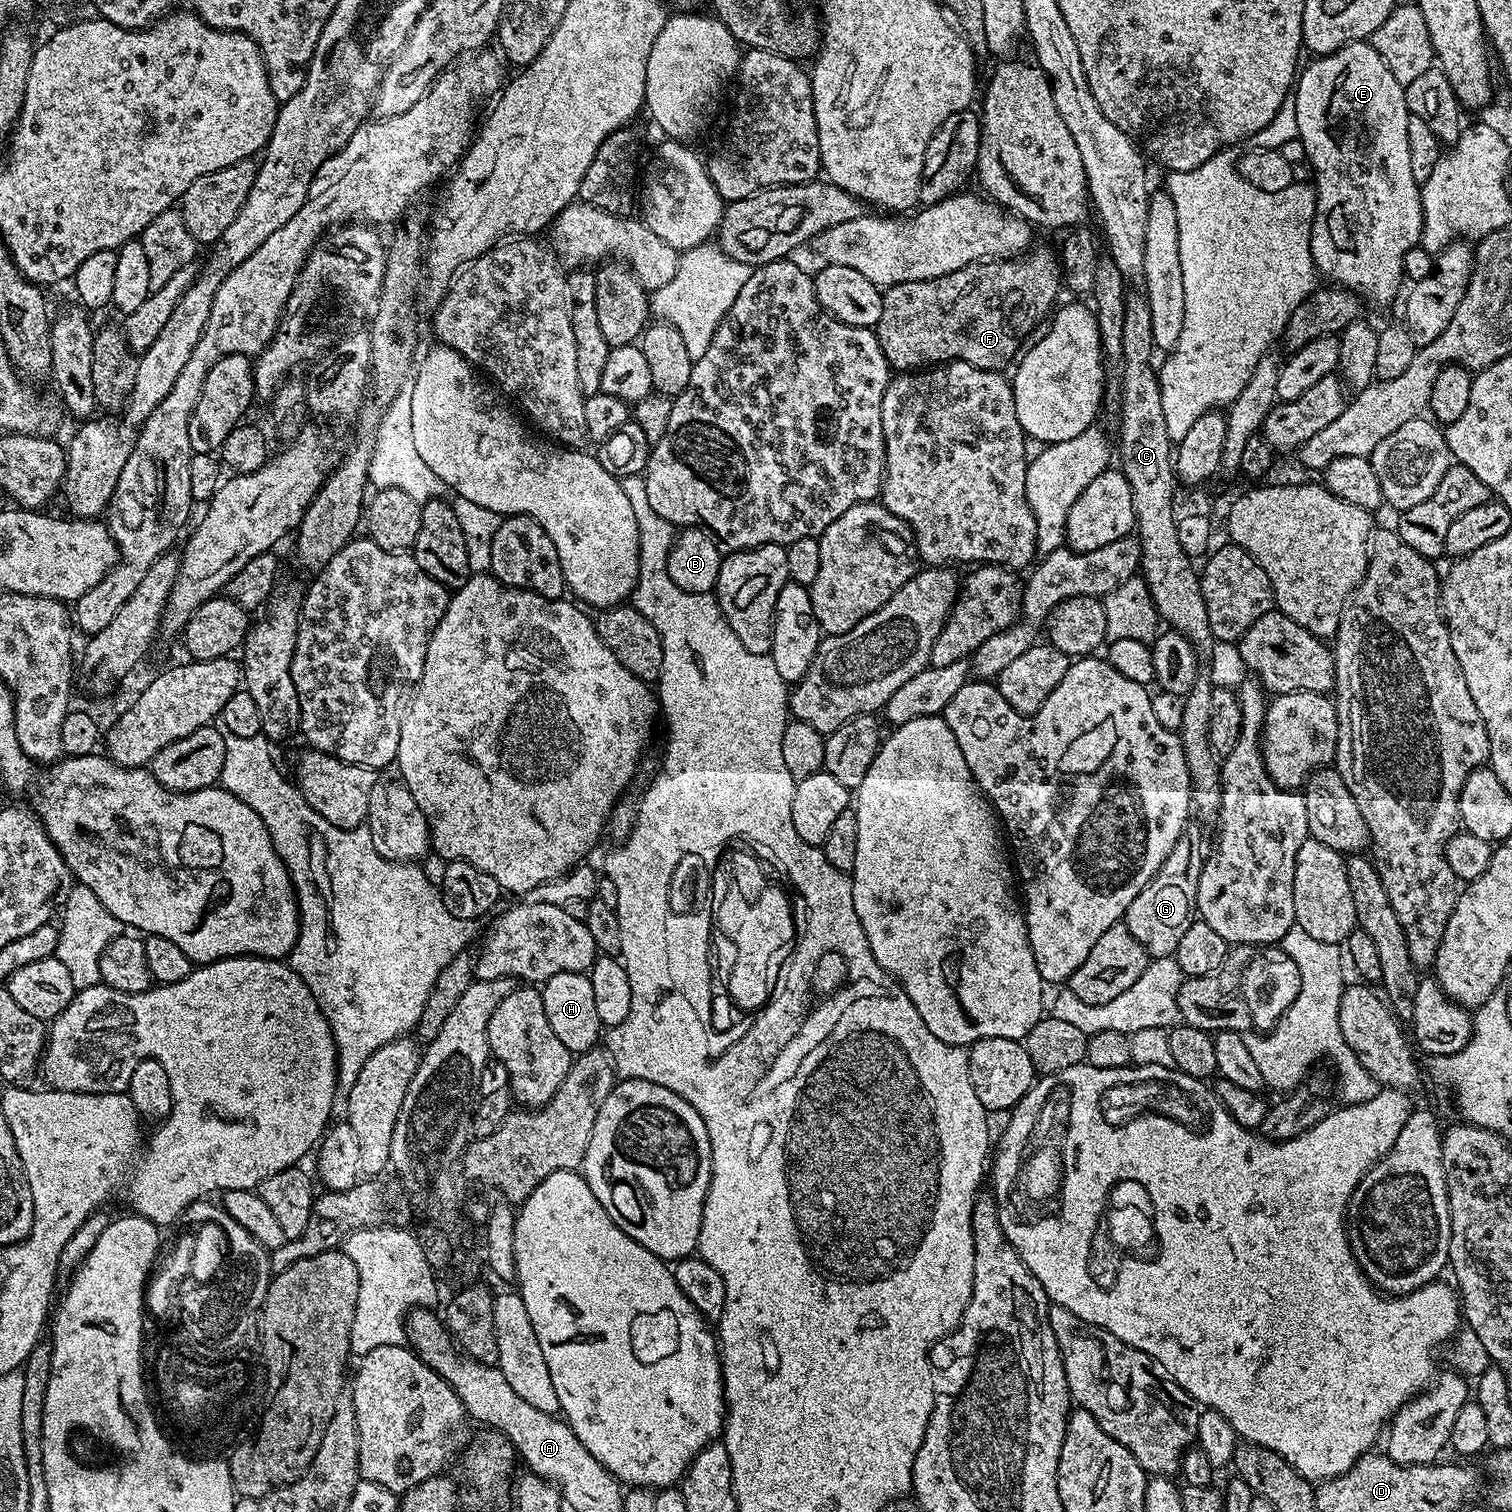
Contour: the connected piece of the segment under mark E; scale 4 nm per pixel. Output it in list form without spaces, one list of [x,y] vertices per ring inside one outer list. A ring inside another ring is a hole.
[[[1362,40],[1350,42],[1337,52],[1313,61],[1305,68],[1303,65],[1295,81],[1294,99],[1298,118],[1296,134],[1305,147],[1307,163],[1316,171],[1316,213],[1310,238],[1316,271],[1328,279],[1325,281],[1350,289],[1365,301],[1388,304],[1401,295],[1400,283],[1406,280],[1406,250],[1417,247],[1423,234],[1421,185],[1414,182],[1410,170],[1410,113],[1404,97],[1405,85],[1390,74],[1390,66],[1386,66],[1378,50]]]

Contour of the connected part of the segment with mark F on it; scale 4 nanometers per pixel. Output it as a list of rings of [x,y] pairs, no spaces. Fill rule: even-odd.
[[[1039,247],[1029,251],[1019,258],[968,264],[965,268],[959,268],[950,274],[939,276],[933,280],[911,280],[910,282],[893,284],[892,287],[883,289],[882,318],[878,318],[874,331],[878,342],[882,346],[882,354],[888,359],[889,369],[895,370],[897,373],[911,372],[913,370],[923,369],[925,366],[943,364],[950,360],[965,360],[966,363],[972,364],[976,368],[985,368],[991,372],[1000,372],[1004,370],[1004,367],[1006,367],[1008,363],[1011,365],[1013,361],[1017,359],[1018,353],[1021,351],[1020,343],[1031,334],[1032,327],[1034,327],[1044,315],[1047,317],[1049,313],[1053,311],[1054,305],[1057,303],[1056,295],[1062,292],[1062,269],[1057,253],[1055,251],[1051,252],[1048,248],[1038,248]]]

